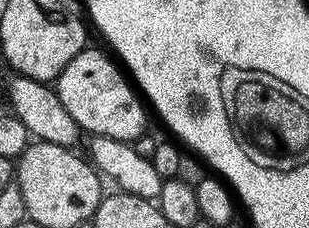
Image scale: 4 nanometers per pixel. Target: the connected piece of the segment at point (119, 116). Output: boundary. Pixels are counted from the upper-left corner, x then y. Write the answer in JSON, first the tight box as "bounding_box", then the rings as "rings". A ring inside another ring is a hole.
{"bounding_box":[54,51,149,142],"rings":[[[107,51],[104,52],[79,52],[66,70],[62,70],[54,87],[70,118],[74,118],[85,133],[133,142],[146,132],[149,113],[121,65]]]}

